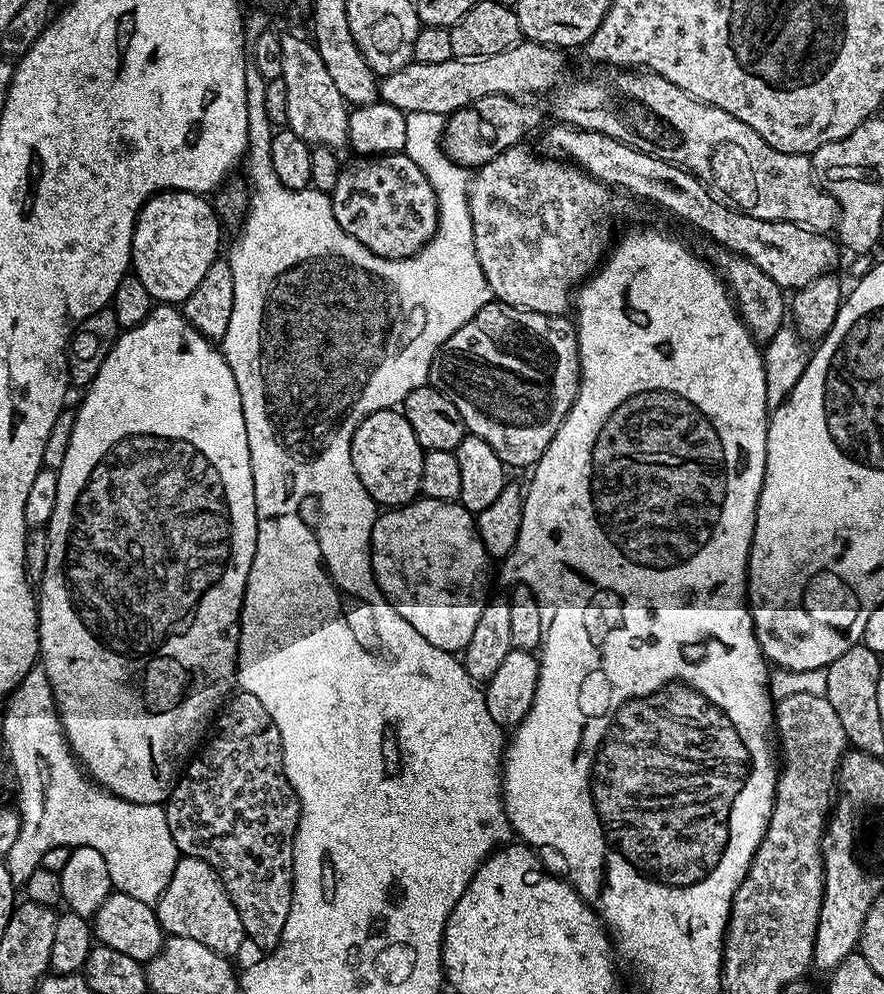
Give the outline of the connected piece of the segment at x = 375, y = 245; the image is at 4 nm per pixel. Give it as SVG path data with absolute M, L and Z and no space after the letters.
M403 154L395 156L360 156L341 167L338 182L330 194L332 209L338 226L350 238L354 238L362 246L366 246L374 254L382 258L406 258L421 252L432 241L438 226L438 197L434 186L422 174L414 162Z

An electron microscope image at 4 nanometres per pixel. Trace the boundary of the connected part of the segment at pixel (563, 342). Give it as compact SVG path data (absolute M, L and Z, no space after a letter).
M489 302L486 306L482 306L482 310L478 310L478 314L474 314L474 318L470 318L470 322L466 322L466 326L462 326L454 334L450 334L450 338L446 338L444 345L434 354L432 365L428 371L428 384L442 394L446 394L446 398L450 398L450 402L454 402L458 414L462 414L465 429L471 435L482 438L482 442L486 442L490 446L490 450L494 450L494 454L498 454L498 458L505 466L509 469L531 469L542 458L546 446L550 446L554 434L558 434L566 414L574 406L576 395L580 389L580 347L576 341L576 325L567 315L547 316L515 308L509 304Z

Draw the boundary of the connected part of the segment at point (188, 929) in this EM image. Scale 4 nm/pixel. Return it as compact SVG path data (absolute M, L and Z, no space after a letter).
M181 856L166 890L154 907L160 927L168 936L194 938L202 942L202 946L210 946L210 950L229 958L235 957L235 952L246 944L242 918L238 918L238 910L234 910L234 902L230 902L222 878L218 878L215 870L202 858Z

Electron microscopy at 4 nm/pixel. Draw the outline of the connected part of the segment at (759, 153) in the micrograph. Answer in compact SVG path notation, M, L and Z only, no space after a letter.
M647 70L605 72L608 72L605 76L592 76L589 80L576 80L573 84L561 86L552 104L552 112L559 123L618 138L618 142L626 142L626 146L634 146L654 158L677 164L679 168L694 173L706 186L706 190L718 198L718 202L736 212L750 214L750 218L790 222L825 234L835 229L840 211L832 195L817 184L812 161L807 155L774 150L774 146L750 130L746 122L738 122L734 114L726 114L726 110L718 110L713 104L686 94L686 90L674 86L674 82L666 82L666 78L658 74Z

